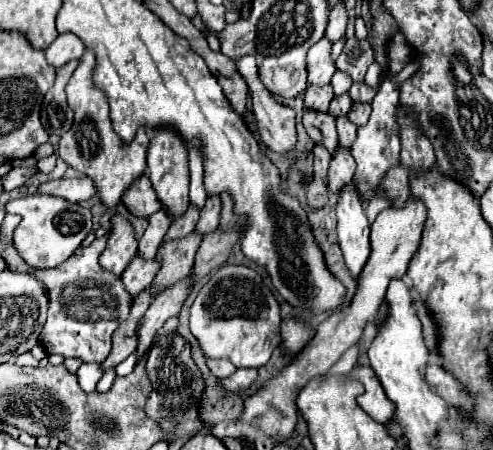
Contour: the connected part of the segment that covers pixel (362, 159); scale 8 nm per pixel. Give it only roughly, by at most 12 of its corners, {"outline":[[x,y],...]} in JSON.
{"outline":[[383,80],[357,128],[353,184],[363,200],[399,162],[399,84]]}

